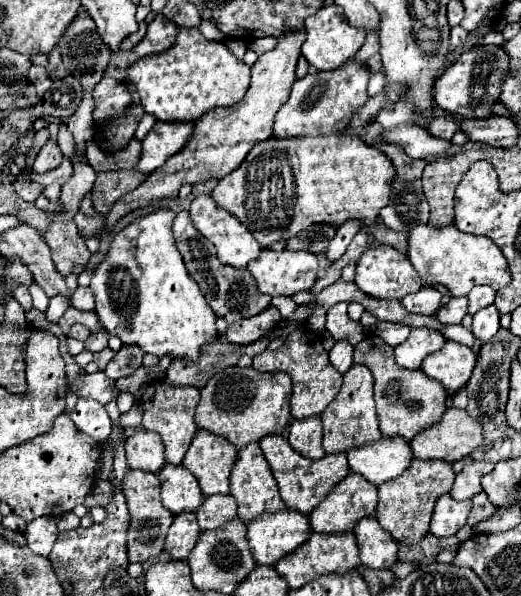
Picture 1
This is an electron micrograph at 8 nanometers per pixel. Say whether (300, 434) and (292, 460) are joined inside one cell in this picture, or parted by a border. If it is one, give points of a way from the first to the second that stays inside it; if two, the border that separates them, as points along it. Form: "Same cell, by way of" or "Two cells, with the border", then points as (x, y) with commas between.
Two cells, with the border (288, 440), (298, 453), (310, 459), (321, 459), (327, 454)

